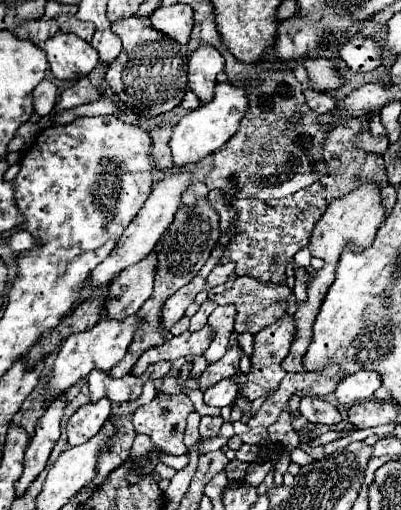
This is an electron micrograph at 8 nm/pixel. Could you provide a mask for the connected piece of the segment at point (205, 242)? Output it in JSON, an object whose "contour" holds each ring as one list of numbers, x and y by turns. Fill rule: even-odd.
{"contour":[[199,197,195,201,195,205,181,205,175,213,175,221,171,223,171,227,163,233,161,237,161,247,157,251,157,257,159,257,159,263,155,267,155,287,153,287,153,295,149,301,145,301,139,309,139,317,142,317,145,322,149,322,149,325,144,325,138,329,131,341,131,349,127,349,127,357,123,357,123,361,119,365,115,365,109,375,111,377,123,377,127,373,131,373,135,361,151,347,155,345,161,345,166,340,163,335,158,331,158,326,161,318,161,309,165,305,165,301,171,297,171,293,175,293,177,289,181,289,183,285,187,285,195,273,199,273,199,269,205,265,207,257,211,255,211,249,217,245,219,241,219,235,221,235,221,229,219,229,219,215,215,213,215,209,209,205,209,199,205,197]]}

